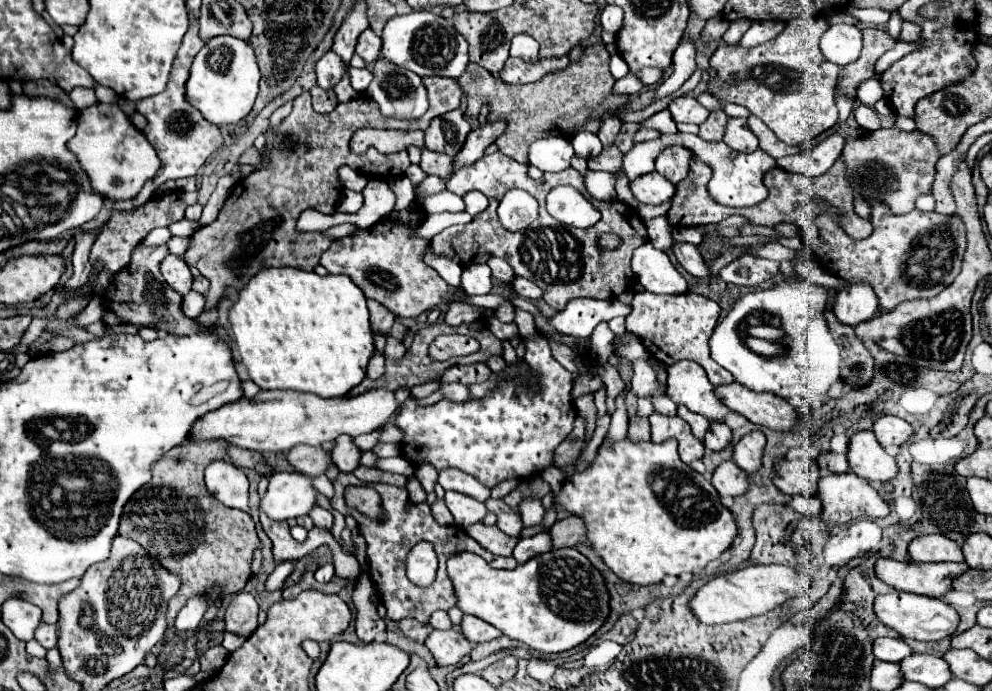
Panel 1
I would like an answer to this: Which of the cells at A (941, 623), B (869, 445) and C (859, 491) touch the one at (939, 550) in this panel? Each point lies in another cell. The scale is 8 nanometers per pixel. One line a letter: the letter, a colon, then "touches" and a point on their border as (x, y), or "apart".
A: apart
B: apart
C: apart

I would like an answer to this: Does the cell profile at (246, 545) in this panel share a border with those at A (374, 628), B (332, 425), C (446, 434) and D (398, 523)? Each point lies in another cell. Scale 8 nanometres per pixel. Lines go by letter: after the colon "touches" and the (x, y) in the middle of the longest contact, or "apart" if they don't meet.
A: apart
B: touches (212, 439)
C: apart
D: apart

